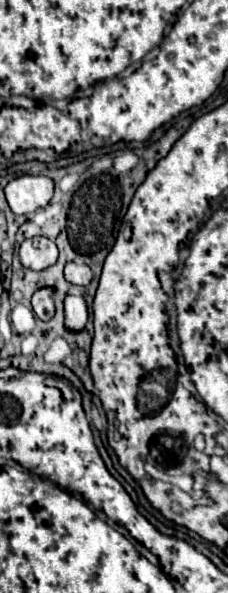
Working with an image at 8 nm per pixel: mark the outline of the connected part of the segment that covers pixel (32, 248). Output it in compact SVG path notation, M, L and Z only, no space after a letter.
M42 236L24 240L18 254L20 254L22 266L30 268L30 270L46 270L48 266L56 264L56 260L58 260L56 244Z

